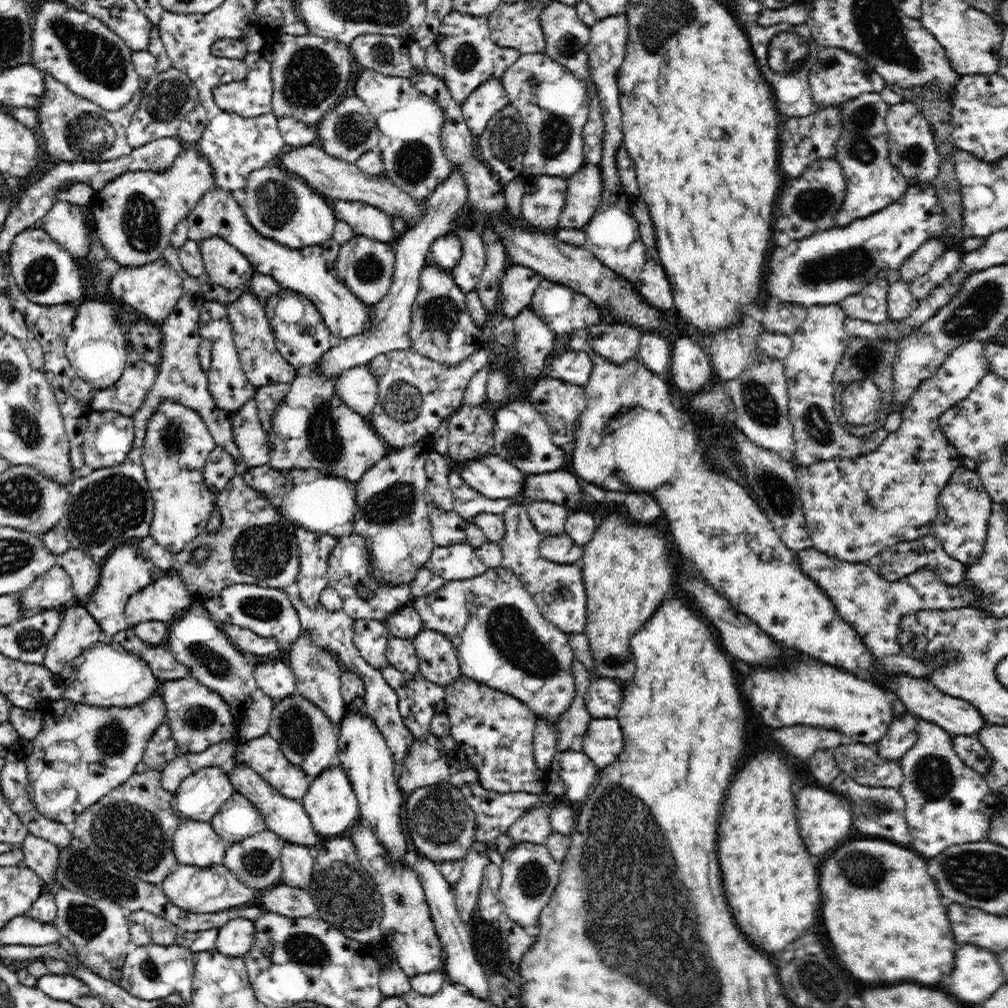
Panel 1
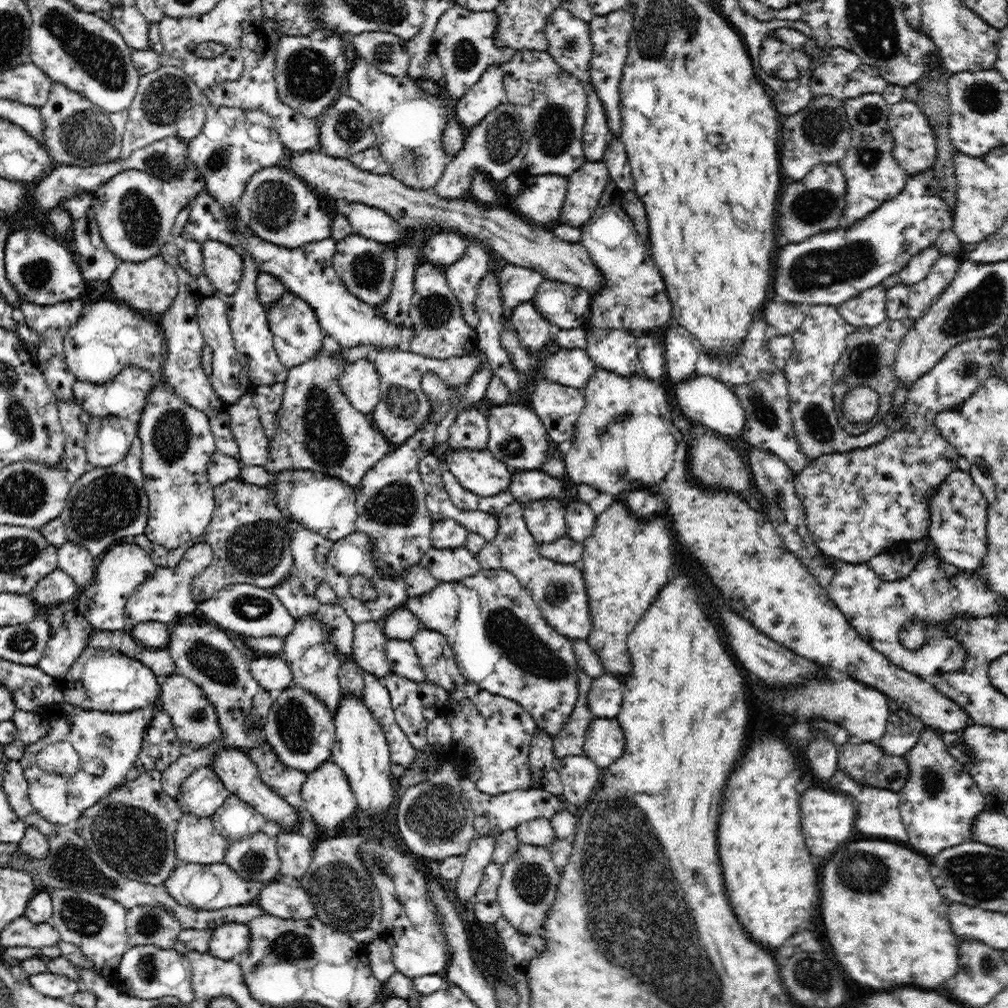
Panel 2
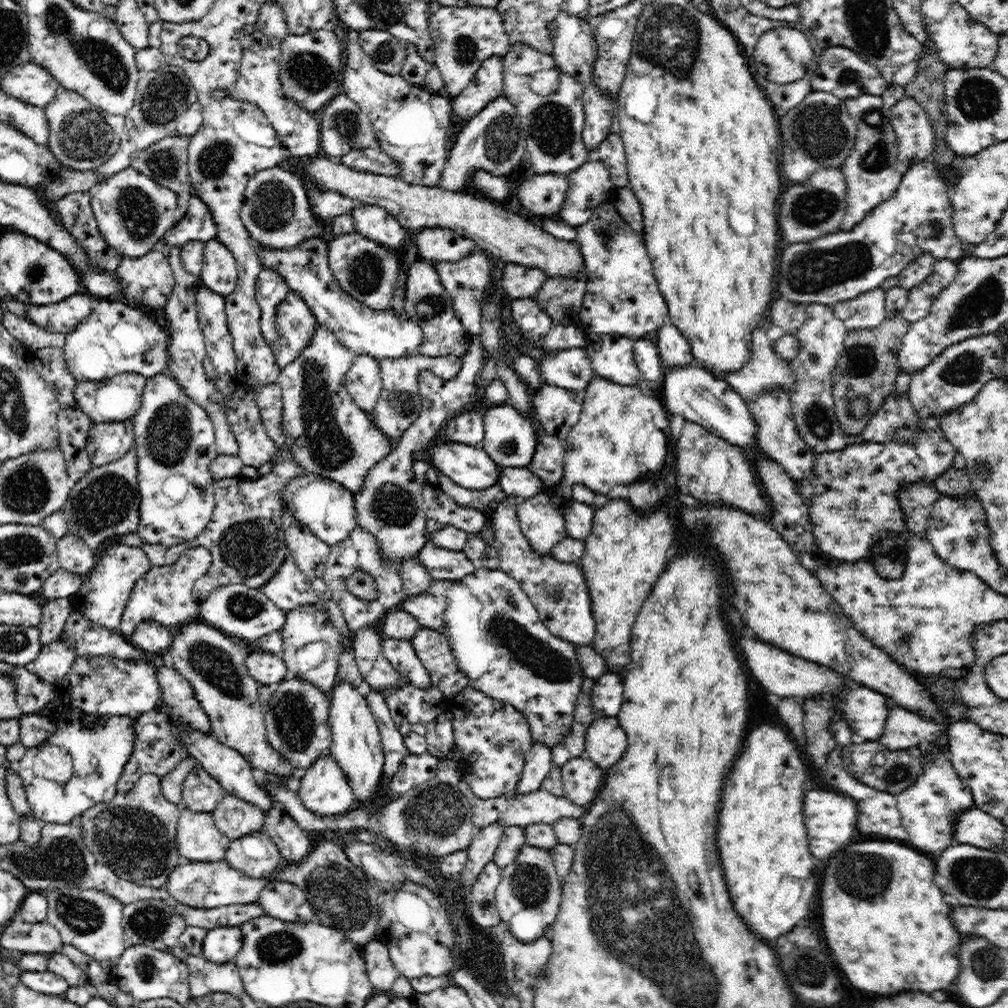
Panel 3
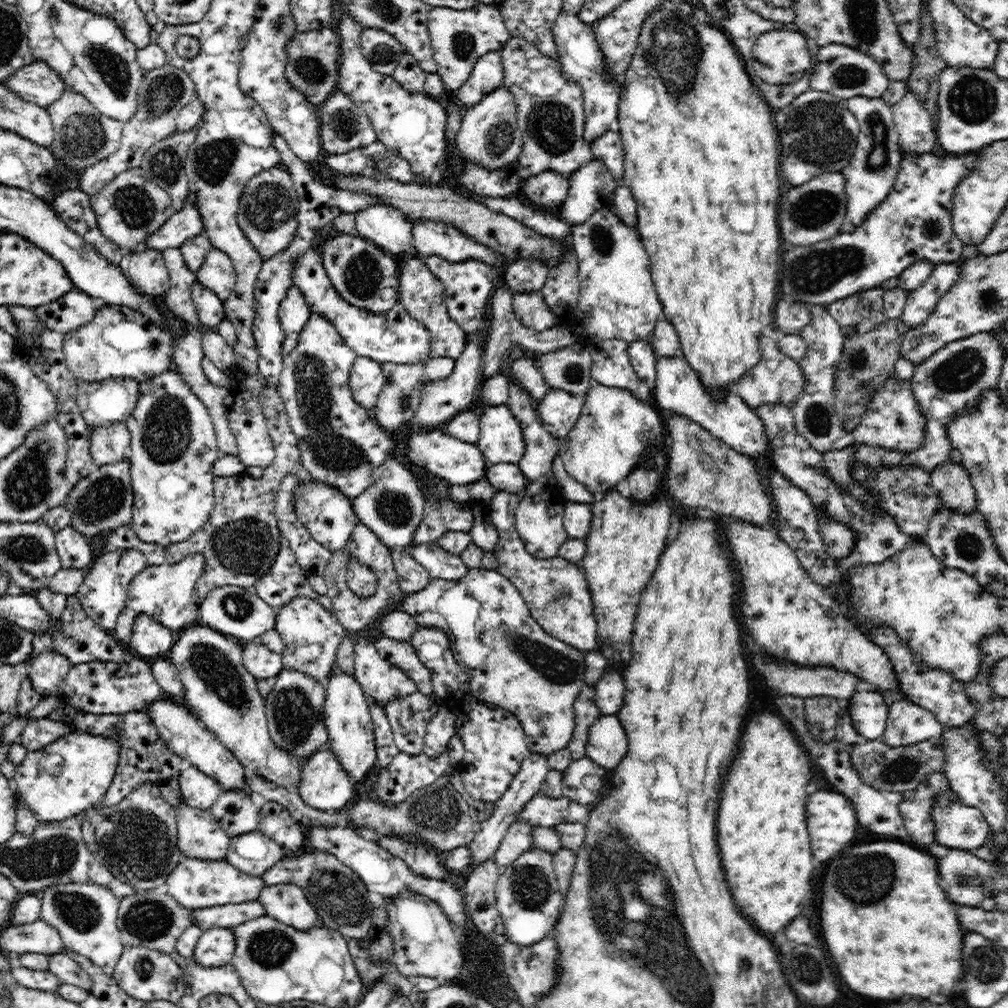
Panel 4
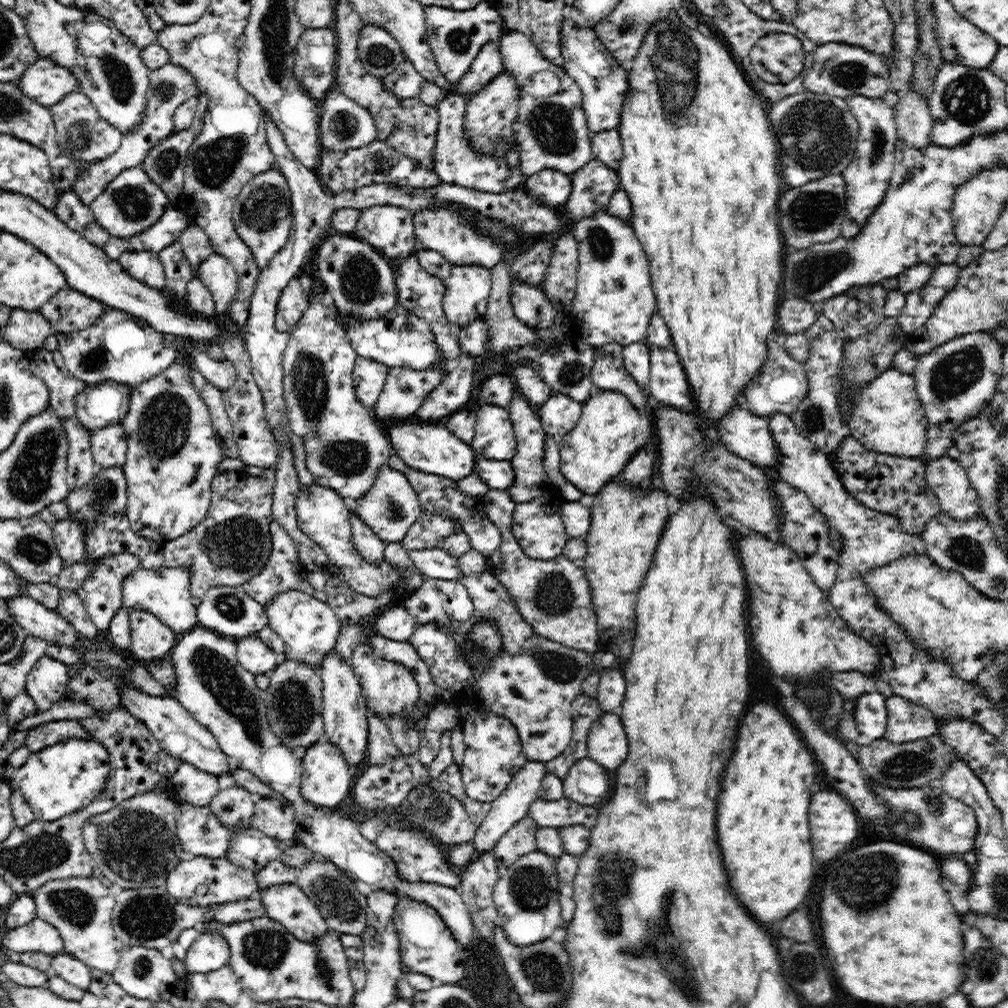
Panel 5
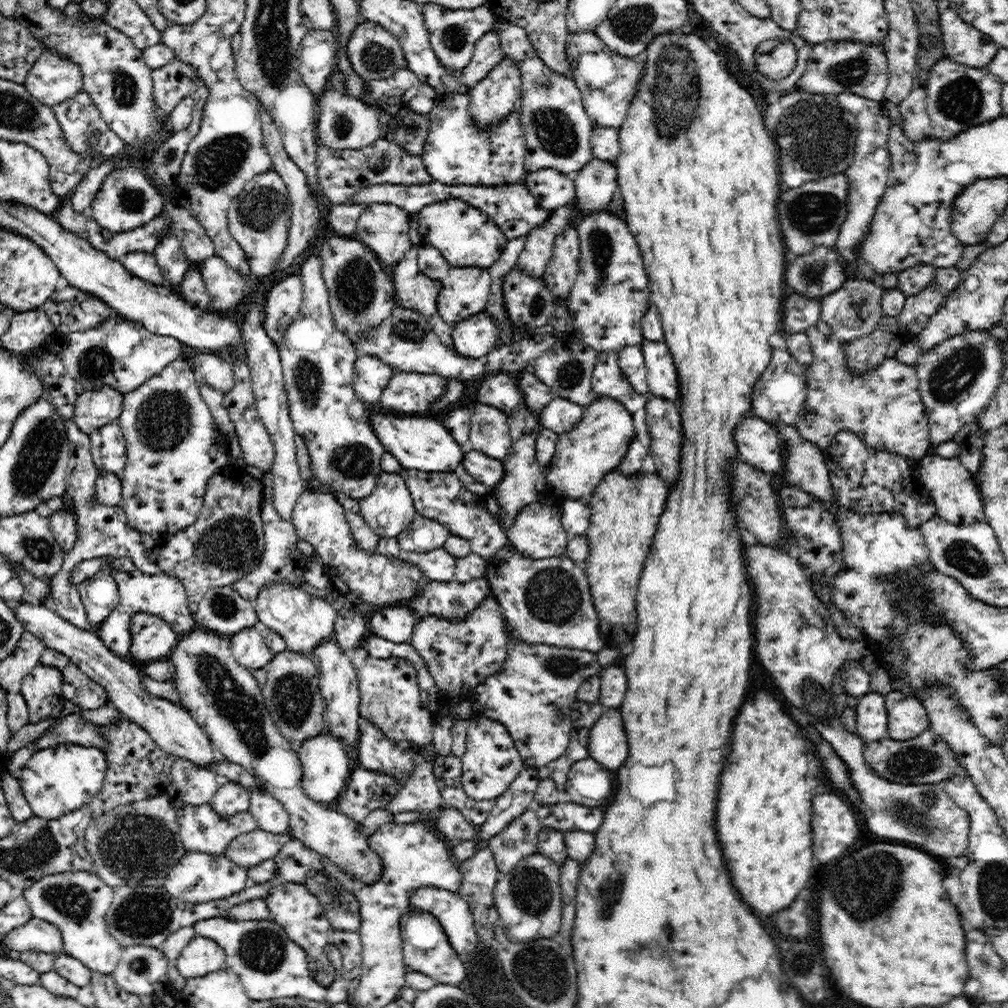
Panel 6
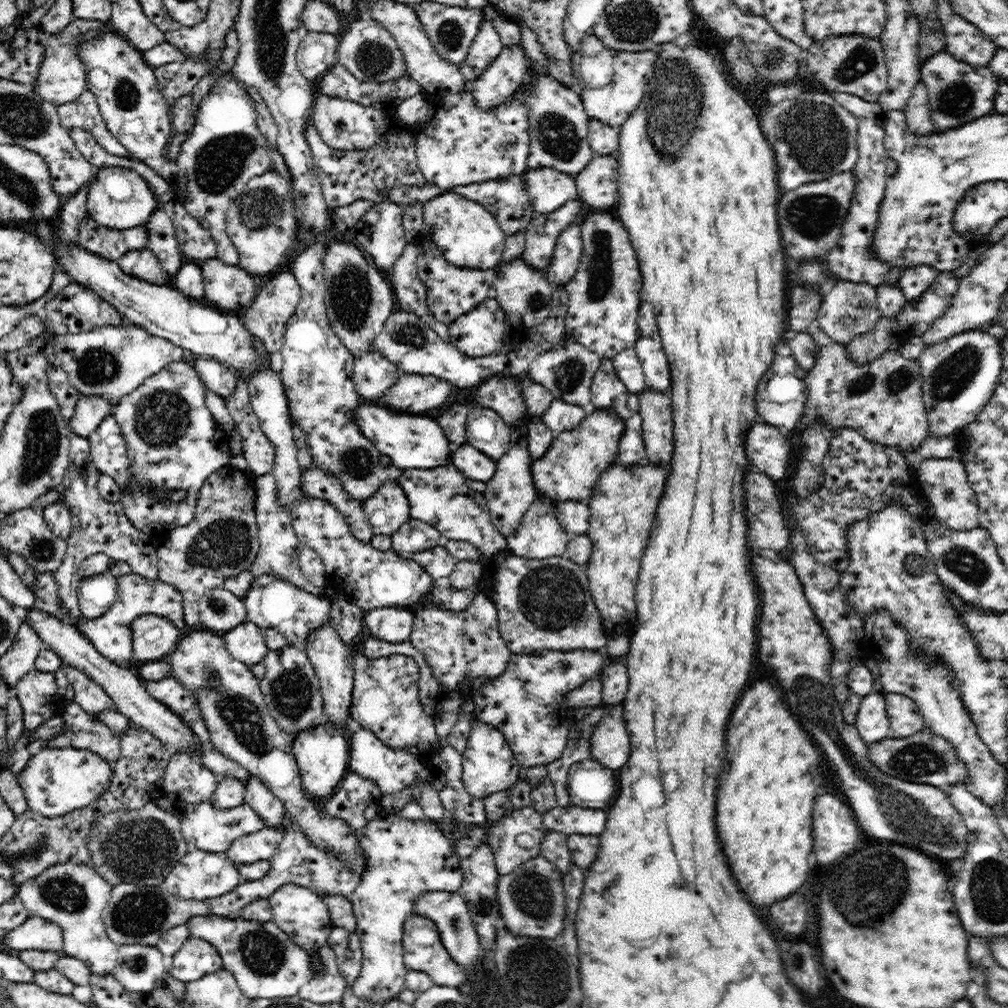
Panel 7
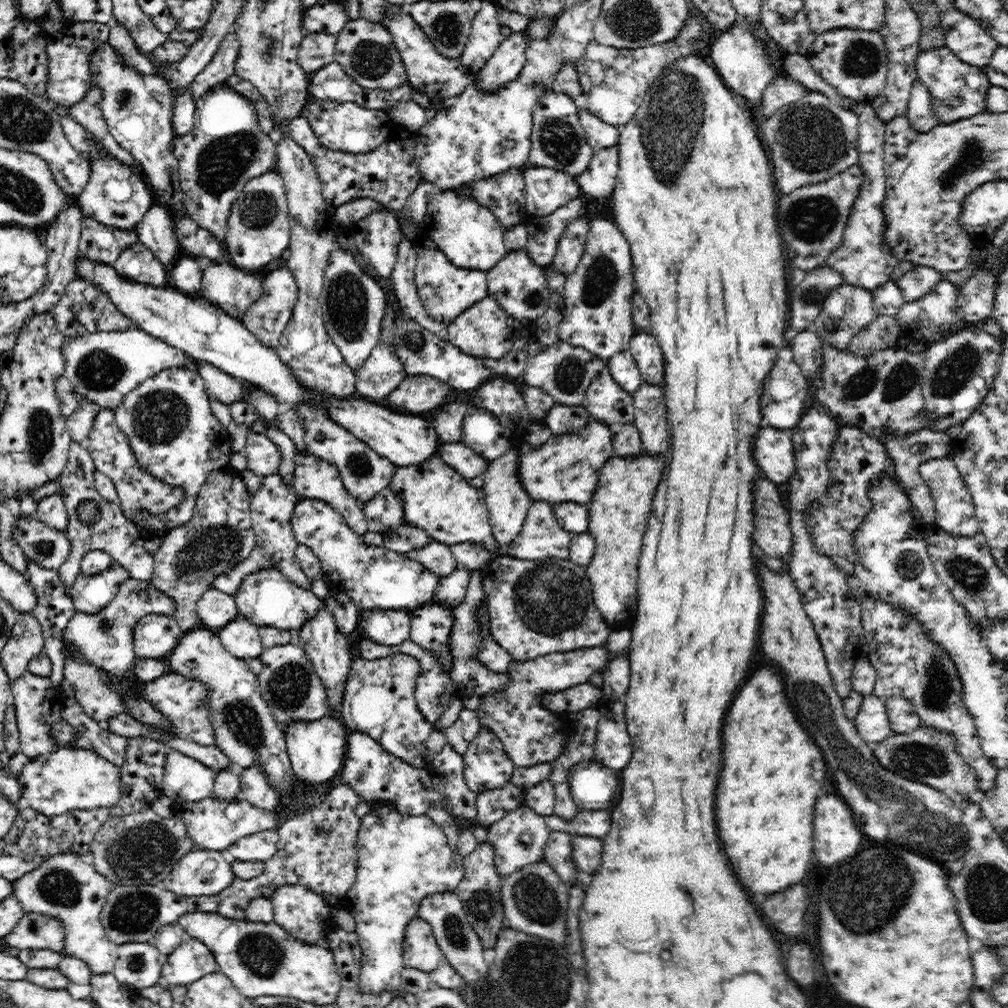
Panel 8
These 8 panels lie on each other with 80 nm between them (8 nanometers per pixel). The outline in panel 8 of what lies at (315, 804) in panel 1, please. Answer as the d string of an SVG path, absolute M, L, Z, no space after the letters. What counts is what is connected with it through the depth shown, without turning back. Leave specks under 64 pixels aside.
M330 714L316 722L290 722L283 728L287 751L297 779L309 788L328 787L337 782L342 770L348 729Z

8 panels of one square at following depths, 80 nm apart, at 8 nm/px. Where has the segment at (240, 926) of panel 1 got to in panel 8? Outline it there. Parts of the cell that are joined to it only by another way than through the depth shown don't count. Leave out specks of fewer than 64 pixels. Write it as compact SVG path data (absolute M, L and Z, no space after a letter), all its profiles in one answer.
M187 937L162 967L161 976L166 978L167 988L184 986L199 978L220 971L212 951L199 940Z

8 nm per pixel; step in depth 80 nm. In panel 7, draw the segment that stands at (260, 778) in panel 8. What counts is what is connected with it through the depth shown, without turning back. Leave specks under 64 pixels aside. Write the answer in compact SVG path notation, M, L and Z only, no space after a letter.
M256 775L247 778L244 796L245 802L266 821L266 827L280 829L286 814L284 803Z

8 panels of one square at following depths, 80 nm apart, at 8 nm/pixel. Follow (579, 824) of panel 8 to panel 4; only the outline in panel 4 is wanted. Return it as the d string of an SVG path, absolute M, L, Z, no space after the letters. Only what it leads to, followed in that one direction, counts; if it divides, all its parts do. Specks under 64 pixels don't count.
M536 794L528 800L526 806L516 816L516 822L529 823L532 827L554 828L566 822L579 822L583 825L590 818L588 805L581 805L568 797L552 798L545 794Z

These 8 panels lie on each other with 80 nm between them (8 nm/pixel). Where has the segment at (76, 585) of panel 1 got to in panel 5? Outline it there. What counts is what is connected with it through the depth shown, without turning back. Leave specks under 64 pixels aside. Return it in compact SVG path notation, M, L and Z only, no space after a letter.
M68 517L51 525L53 539L65 566L83 562L85 551L84 527L78 521Z

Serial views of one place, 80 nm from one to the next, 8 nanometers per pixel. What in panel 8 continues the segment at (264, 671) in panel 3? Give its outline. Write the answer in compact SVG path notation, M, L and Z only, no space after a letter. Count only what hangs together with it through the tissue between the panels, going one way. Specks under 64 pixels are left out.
M241 615L216 631L223 648L236 658L248 660L262 654L262 640L258 626Z

